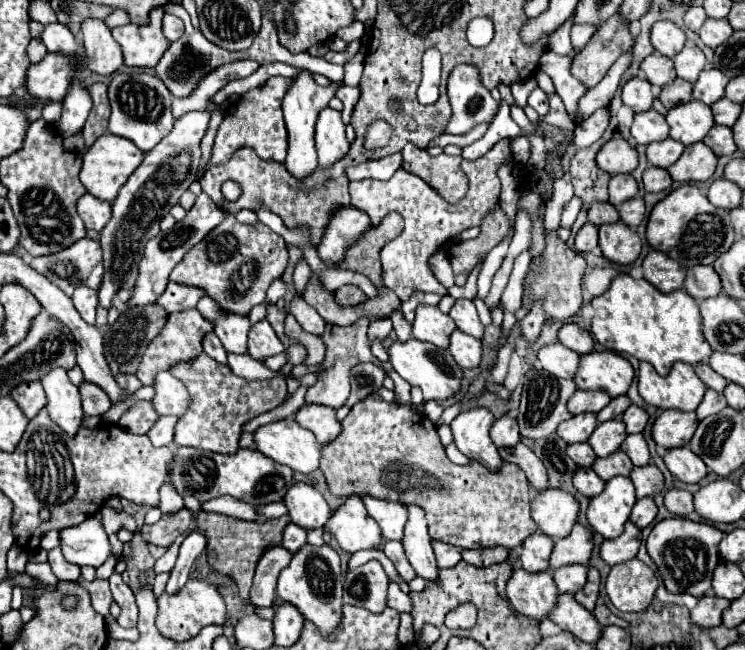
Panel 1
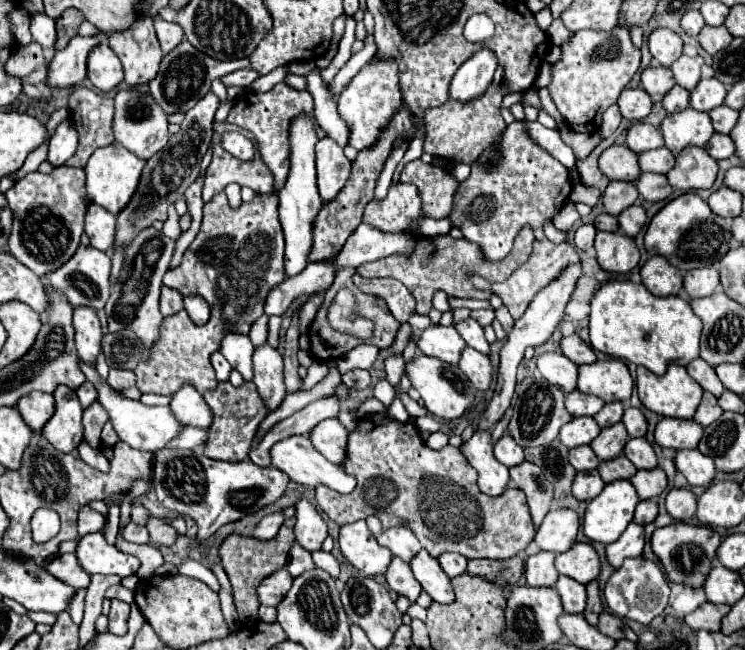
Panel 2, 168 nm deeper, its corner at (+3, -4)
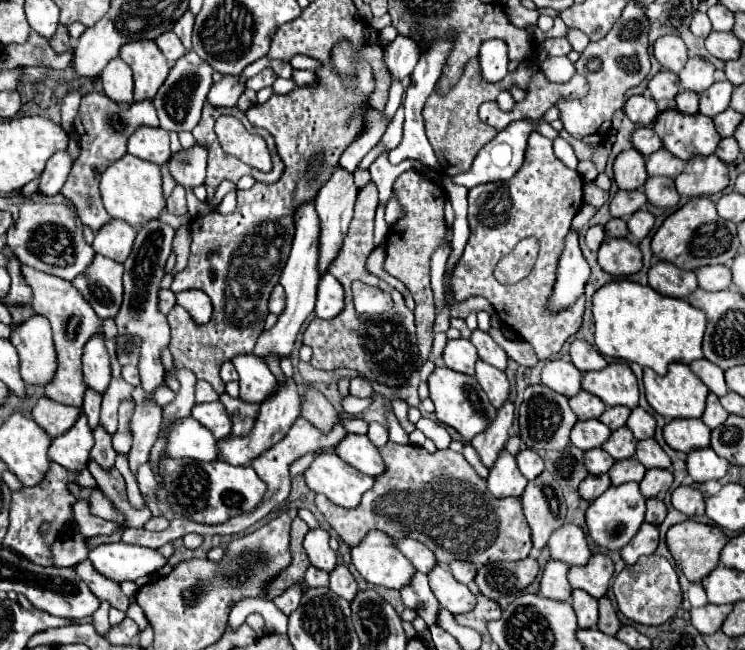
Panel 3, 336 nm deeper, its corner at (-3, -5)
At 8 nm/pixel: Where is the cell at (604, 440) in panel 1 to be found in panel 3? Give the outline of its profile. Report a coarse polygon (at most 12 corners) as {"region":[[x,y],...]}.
{"region":[[624,426],[610,434],[602,448],[614,458],[632,458],[636,438]]}

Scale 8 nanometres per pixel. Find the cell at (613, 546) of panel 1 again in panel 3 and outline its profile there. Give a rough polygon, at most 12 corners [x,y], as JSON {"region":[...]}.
{"region":[[644,522],[638,534],[622,548],[626,564],[654,554],[658,526]]}

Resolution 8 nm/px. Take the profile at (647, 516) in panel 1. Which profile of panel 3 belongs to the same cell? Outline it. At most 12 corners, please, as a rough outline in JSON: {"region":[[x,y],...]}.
{"region":[[648,498],[646,522],[660,526],[666,518],[666,504]]}

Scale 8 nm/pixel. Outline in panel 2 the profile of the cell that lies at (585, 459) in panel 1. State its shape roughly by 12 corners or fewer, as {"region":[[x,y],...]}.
{"region":[[586,447],[568,451],[576,471],[594,471],[600,459]]}

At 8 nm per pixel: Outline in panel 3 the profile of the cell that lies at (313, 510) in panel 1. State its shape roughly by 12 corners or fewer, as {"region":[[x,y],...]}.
{"region":[[310,530],[304,550],[312,566],[332,572],[336,552],[328,546],[328,532]]}

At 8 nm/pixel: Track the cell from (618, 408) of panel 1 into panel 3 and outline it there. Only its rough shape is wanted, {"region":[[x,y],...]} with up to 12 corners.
{"region":[[612,406],[598,420],[610,430],[626,424],[630,410]]}

